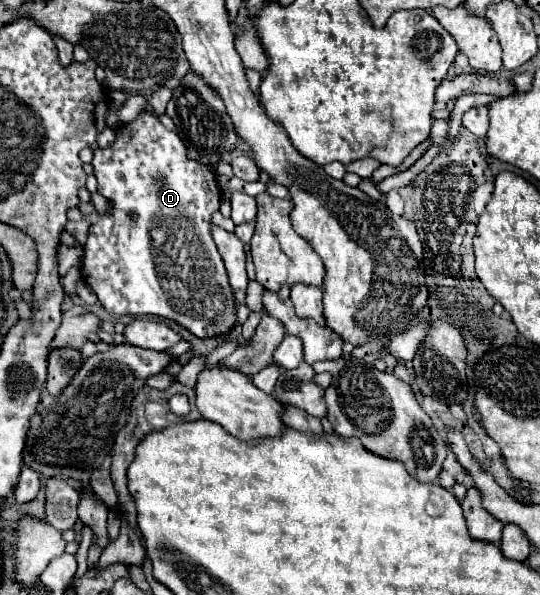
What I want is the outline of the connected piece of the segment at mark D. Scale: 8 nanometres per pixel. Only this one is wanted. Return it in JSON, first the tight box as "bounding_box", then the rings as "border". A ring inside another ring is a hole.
{"bounding_box":[81,113,235,339],"border":[[[145,113],[139,119],[127,123],[127,129],[123,131],[123,135],[117,135],[117,141],[113,143],[113,147],[111,149],[103,149],[103,151],[97,149],[91,163],[95,167],[95,177],[99,181],[99,193],[105,195],[107,199],[111,199],[111,203],[113,203],[111,215],[101,215],[101,219],[91,225],[89,239],[85,243],[83,265],[81,265],[83,279],[95,291],[95,295],[99,297],[99,303],[113,315],[131,315],[131,317],[157,315],[157,317],[163,317],[163,319],[177,321],[179,325],[183,325],[185,329],[189,329],[193,335],[197,335],[201,339],[229,333],[229,329],[235,325],[235,299],[233,299],[233,291],[231,291],[231,287],[227,283],[227,273],[225,273],[221,255],[217,253],[217,247],[215,247],[213,237],[211,237],[211,217],[219,211],[219,203],[221,203],[221,189],[219,189],[219,181],[217,181],[215,169],[213,167],[205,167],[197,159],[189,159],[187,147],[183,145],[179,135],[169,131],[151,113]],[[131,213],[135,213],[137,219],[131,219]]]}

